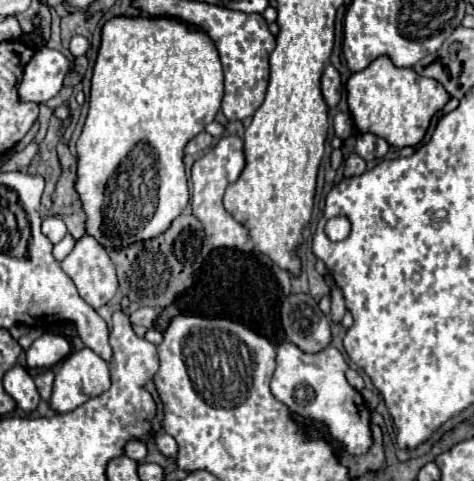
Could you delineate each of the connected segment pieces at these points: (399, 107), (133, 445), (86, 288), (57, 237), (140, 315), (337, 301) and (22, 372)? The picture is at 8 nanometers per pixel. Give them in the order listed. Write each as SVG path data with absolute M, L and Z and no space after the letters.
M389 57L375 59L367 69L353 73L347 81L347 103L359 133L373 133L393 147L417 145L437 111L445 107L449 93L441 83L417 75L413 69L397 69Z
M129 441L125 445L125 455L129 455L131 459L135 459L135 461L141 463L147 457L147 447L141 441Z
M83 235L61 261L63 271L75 283L81 299L93 309L107 305L117 291L115 265L107 251L89 235Z
M51 215L51 217L43 219L41 231L43 231L43 235L45 235L51 243L59 243L59 241L65 237L67 227L65 227L65 223L63 223L63 219L61 219L61 217Z
M141 307L141 309L137 309L135 313L129 315L133 325L145 325L145 327L153 327L157 317L159 317L159 311L151 309L151 307Z
M333 287L331 289L331 321L333 323L341 323L345 311L347 311L347 307L345 307L343 293L341 293L339 287Z
M15 365L13 369L9 369L3 377L3 387L17 401L17 405L23 411L35 411L37 409L37 403L41 397L37 393L37 387L35 387L33 377L29 375L27 367Z

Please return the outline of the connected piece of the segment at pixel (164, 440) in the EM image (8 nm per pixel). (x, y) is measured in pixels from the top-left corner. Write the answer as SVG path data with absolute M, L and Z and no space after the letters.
M161 433L157 437L157 447L167 457L175 457L177 455L177 441L171 435L167 435L167 433Z

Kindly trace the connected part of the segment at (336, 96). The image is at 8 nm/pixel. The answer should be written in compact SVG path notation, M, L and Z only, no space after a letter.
M329 65L321 77L321 91L323 91L325 103L329 105L329 109L337 107L337 103L341 101L341 79L333 65Z

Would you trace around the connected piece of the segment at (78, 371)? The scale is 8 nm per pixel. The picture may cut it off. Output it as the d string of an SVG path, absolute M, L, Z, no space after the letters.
M83 347L81 351L75 351L71 357L65 357L65 361L61 361L57 365L55 381L53 381L53 393L51 393L51 399L49 399L49 407L55 413L73 411L79 405L83 405L85 401L89 401L91 397L97 397L103 391L107 391L109 385L111 385L111 379L109 379L109 367L107 367L107 363L95 351Z

